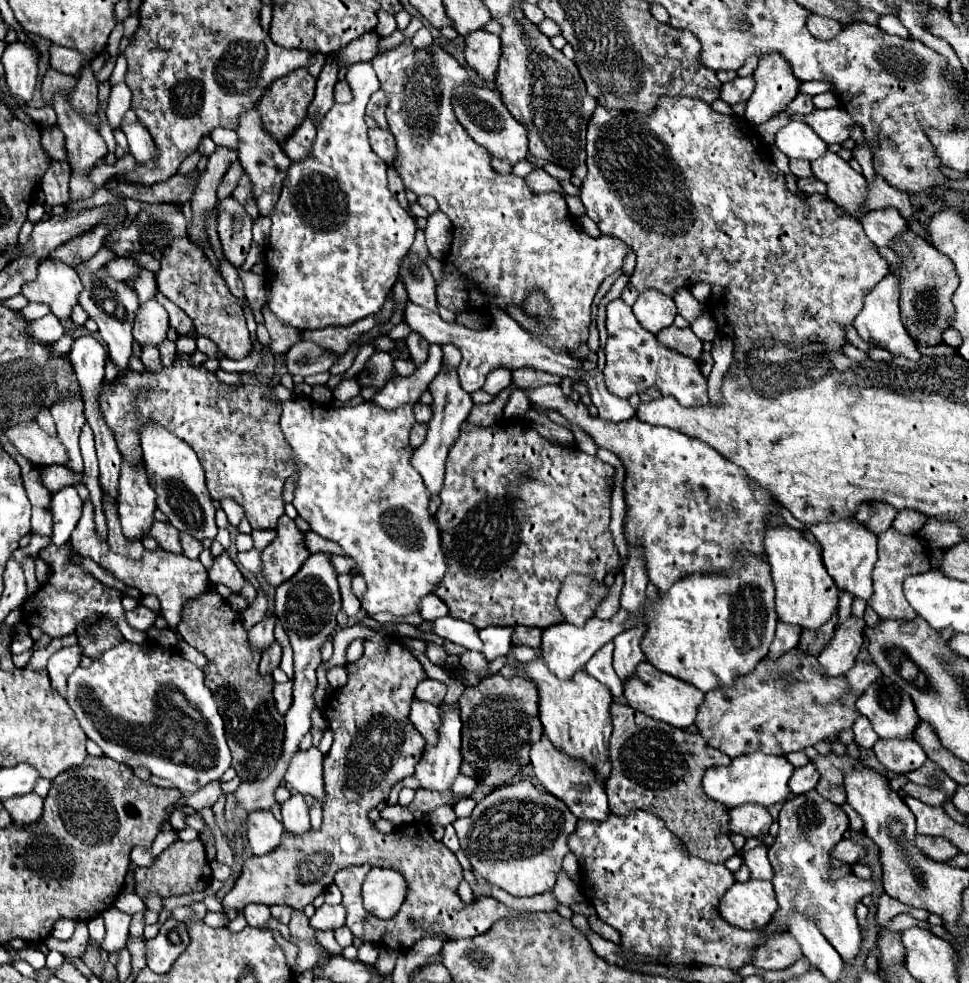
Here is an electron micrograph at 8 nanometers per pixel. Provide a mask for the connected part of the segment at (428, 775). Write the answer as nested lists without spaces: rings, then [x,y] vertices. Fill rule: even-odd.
[[[440,704],[440,728],[438,742],[428,744],[418,766],[416,778],[420,788],[426,790],[450,790],[452,780],[460,772],[462,756],[460,756],[460,710],[454,704]]]

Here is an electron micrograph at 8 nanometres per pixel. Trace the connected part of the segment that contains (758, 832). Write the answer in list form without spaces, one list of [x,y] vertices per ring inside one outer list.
[[[744,804],[730,810],[732,820],[732,832],[744,834],[746,838],[756,838],[768,832],[772,824],[772,816],[768,808],[760,804]]]

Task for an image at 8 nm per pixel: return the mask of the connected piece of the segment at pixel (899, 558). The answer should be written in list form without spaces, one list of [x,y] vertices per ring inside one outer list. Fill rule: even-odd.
[[[888,528],[886,532],[878,534],[878,562],[872,570],[872,580],[874,580],[874,594],[868,600],[868,606],[882,618],[882,620],[914,620],[916,612],[910,608],[906,596],[904,596],[904,578],[912,574],[920,574],[930,570],[928,562],[928,552],[920,544],[916,536],[906,536],[900,534],[894,528]]]

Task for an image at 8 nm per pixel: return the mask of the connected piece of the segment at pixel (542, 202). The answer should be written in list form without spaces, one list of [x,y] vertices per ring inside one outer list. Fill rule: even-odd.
[[[436,42],[422,50],[416,50],[412,44],[400,44],[380,52],[372,60],[372,66],[378,74],[380,88],[386,92],[386,120],[398,144],[398,158],[394,168],[402,176],[406,190],[412,190],[418,196],[434,196],[440,210],[450,218],[454,226],[452,248],[443,262],[443,279],[438,284],[438,304],[450,308],[457,315],[480,307],[485,310],[506,308],[506,304],[516,304],[522,308],[530,290],[542,290],[552,302],[554,320],[550,324],[540,324],[544,334],[534,336],[538,336],[538,340],[544,344],[550,344],[550,348],[558,350],[572,350],[586,342],[594,294],[606,276],[622,268],[628,250],[626,242],[618,240],[616,236],[588,236],[578,226],[574,226],[566,200],[560,192],[534,192],[524,178],[502,176],[492,168],[492,154],[466,134],[464,126],[456,120],[452,110],[454,90],[470,80],[470,76],[458,64],[458,60],[442,50]],[[469,286],[492,297],[489,297],[488,302],[487,297],[468,297]]]

